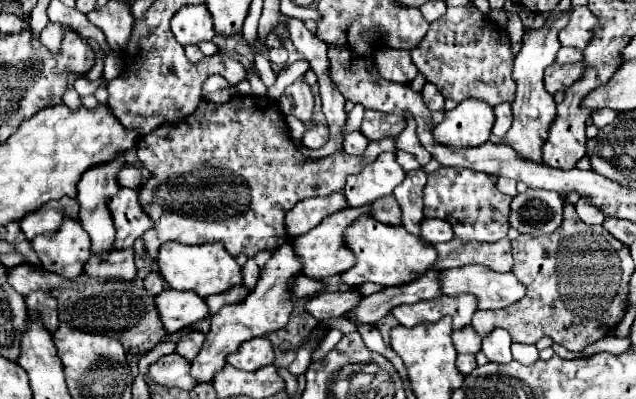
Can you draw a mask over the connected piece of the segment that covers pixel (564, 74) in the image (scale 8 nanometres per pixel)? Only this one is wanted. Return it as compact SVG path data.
M585 62L583 64L551 64L551 68L547 68L545 72L545 88L549 94L555 94L559 90L569 88L575 80L579 80L579 72L583 72Z

